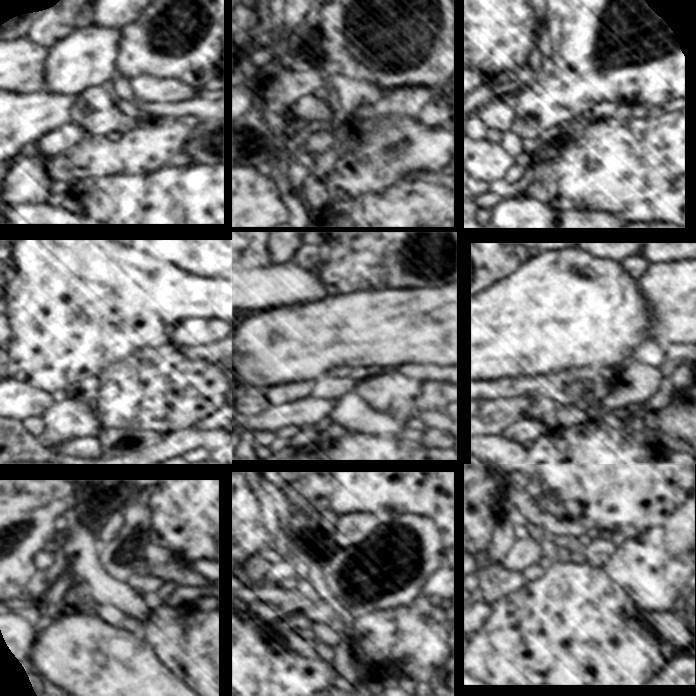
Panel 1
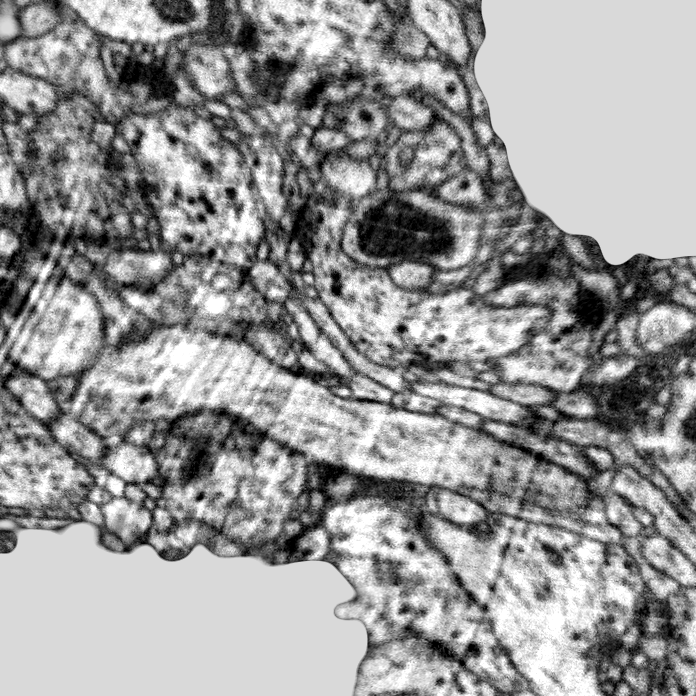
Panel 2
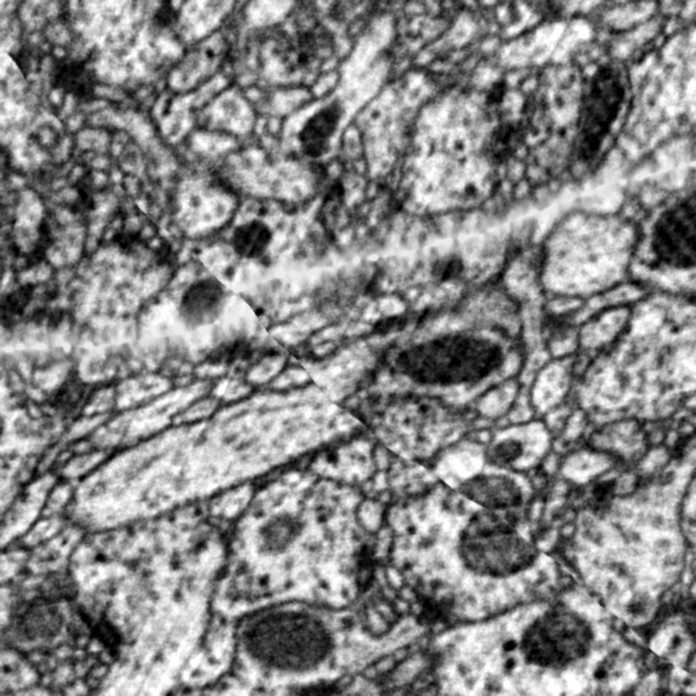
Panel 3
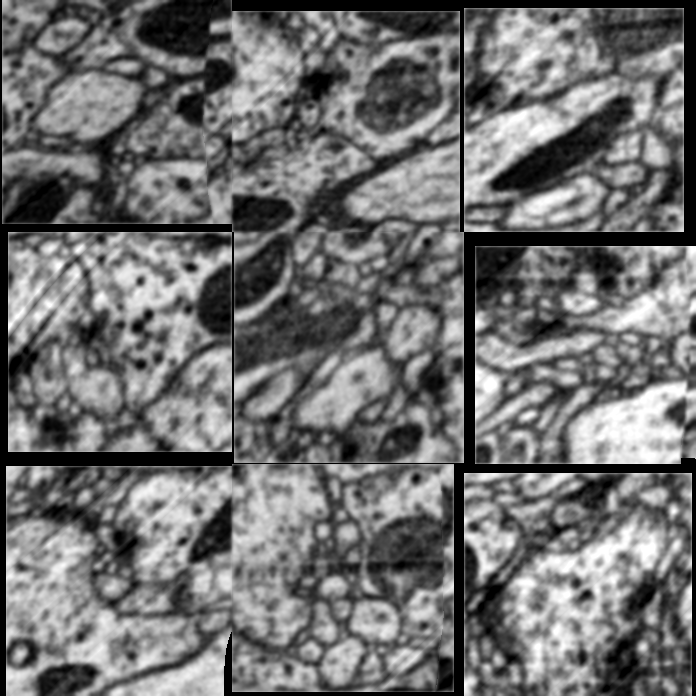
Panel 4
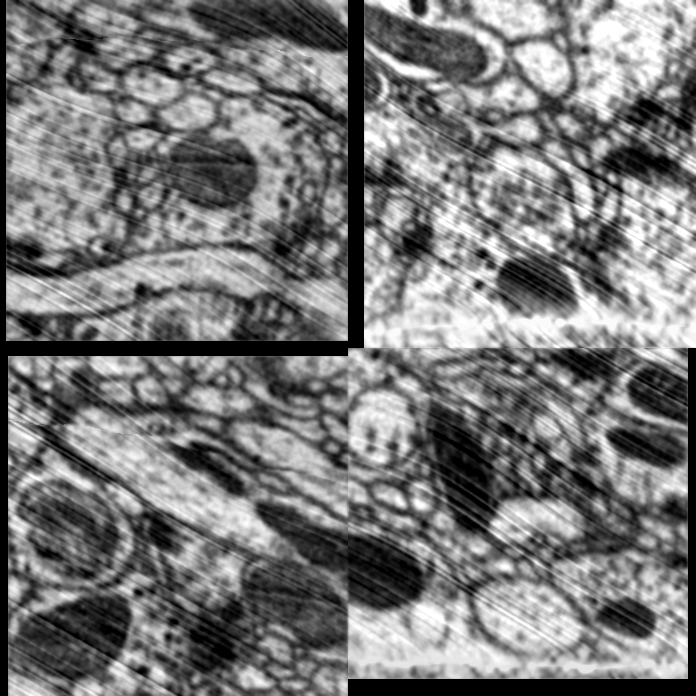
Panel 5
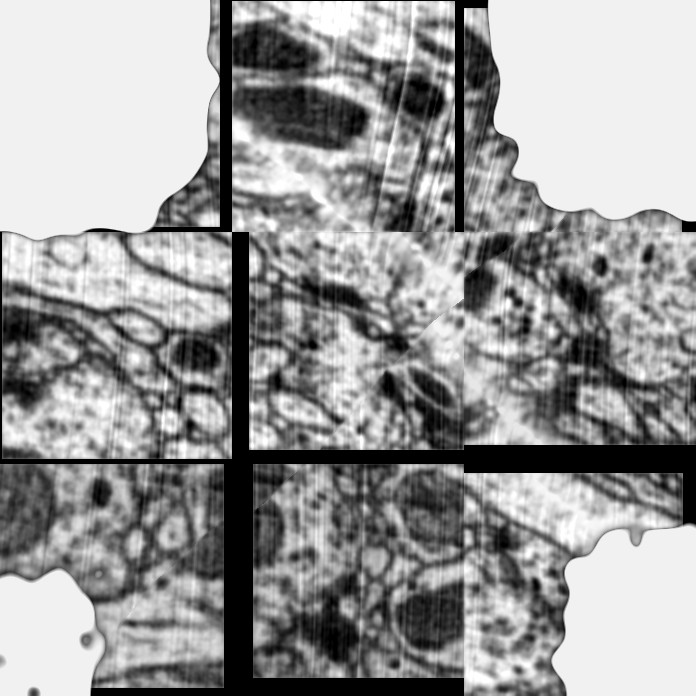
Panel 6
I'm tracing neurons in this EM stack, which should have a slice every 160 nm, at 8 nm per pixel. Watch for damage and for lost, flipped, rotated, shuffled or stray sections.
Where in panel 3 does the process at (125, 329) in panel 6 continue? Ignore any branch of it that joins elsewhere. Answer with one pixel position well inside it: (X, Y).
(602, 331)

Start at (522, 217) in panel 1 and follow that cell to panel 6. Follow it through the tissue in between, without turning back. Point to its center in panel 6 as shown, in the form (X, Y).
(294, 408)

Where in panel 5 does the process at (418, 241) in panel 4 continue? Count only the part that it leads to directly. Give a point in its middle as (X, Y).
(580, 188)

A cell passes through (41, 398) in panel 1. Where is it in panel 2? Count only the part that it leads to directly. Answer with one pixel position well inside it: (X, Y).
(657, 551)

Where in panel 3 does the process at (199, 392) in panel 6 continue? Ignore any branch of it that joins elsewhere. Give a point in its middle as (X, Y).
(553, 384)

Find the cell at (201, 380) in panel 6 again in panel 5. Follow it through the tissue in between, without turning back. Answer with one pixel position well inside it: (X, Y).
(119, 50)

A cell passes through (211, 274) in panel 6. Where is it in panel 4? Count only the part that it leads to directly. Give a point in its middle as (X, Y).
(89, 106)

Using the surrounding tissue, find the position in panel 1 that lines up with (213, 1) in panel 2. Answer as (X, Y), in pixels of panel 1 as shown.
(665, 637)

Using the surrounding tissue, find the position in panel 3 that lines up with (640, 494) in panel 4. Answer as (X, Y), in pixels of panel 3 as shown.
(41, 384)

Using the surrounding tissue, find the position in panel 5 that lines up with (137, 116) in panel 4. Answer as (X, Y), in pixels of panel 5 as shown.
(553, 600)

